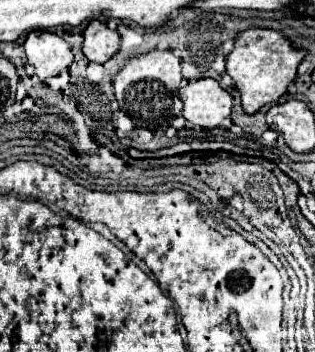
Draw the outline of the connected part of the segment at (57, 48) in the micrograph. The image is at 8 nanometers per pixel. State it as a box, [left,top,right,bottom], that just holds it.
[23,31,73,81]

